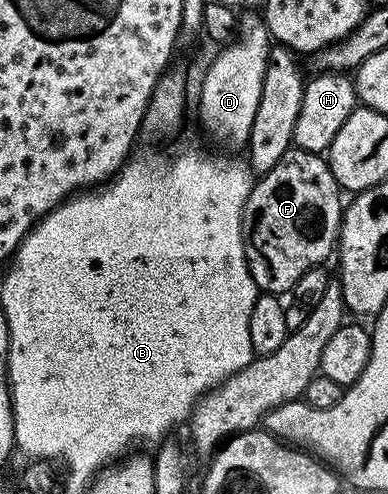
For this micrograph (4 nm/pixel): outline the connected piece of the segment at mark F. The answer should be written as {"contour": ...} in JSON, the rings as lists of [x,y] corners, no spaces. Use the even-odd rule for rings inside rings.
{"contour":[[[291,147],[285,154],[281,154],[277,166],[273,166],[273,170],[269,170],[265,175],[258,177],[252,183],[251,192],[247,195],[247,201],[243,207],[243,249],[245,250],[245,258],[247,259],[247,268],[251,272],[251,277],[255,283],[256,289],[263,294],[284,294],[290,293],[294,289],[297,278],[301,278],[301,274],[305,274],[305,270],[317,268],[326,265],[327,259],[332,259],[333,253],[337,248],[339,238],[339,221],[343,214],[344,205],[339,204],[339,196],[341,197],[341,189],[335,176],[331,173],[331,165],[327,162],[326,155],[318,152],[310,152],[309,150],[301,150],[297,147]]]}

